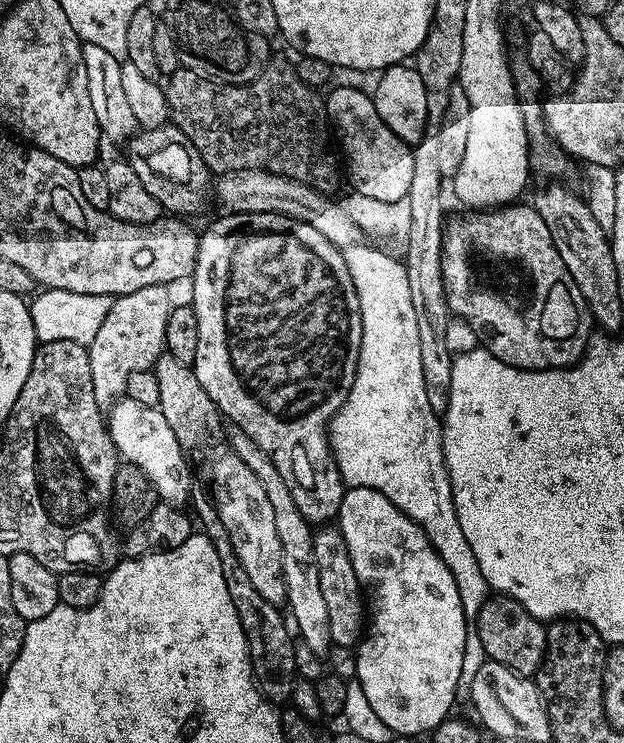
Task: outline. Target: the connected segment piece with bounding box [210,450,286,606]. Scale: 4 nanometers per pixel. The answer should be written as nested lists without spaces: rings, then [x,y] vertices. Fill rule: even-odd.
[[[231,450],[220,452],[212,460],[212,489],[210,489],[212,501],[216,506],[218,516],[222,518],[222,523],[229,531],[231,545],[234,552],[242,562],[242,567],[246,570],[247,577],[250,578],[251,585],[254,586],[267,602],[274,605],[283,605],[286,601],[286,582],[282,574],[282,550],[278,542],[278,529],[274,526],[274,510],[270,507],[270,498],[266,498],[266,489],[262,487],[262,482],[254,475],[254,470],[242,462],[236,453]]]

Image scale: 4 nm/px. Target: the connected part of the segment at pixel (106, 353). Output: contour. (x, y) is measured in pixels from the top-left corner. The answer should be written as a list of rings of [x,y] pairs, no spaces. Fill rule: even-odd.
[[[165,285],[150,286],[113,299],[94,342],[87,347],[94,398],[102,410],[110,409],[124,396],[130,374],[140,370],[151,371],[164,353],[166,320],[172,309],[169,292]]]

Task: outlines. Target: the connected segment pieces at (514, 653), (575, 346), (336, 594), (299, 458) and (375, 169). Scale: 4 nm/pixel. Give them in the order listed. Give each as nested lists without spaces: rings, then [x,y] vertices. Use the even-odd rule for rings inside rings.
[[[503,594],[489,595],[488,599],[479,605],[474,631],[478,638],[482,638],[482,650],[487,659],[506,666],[519,676],[532,678],[540,671],[544,652],[548,649],[545,625],[534,619],[514,598]]]
[[[516,202],[511,206],[500,206],[495,210],[484,210],[479,214],[468,214],[472,216],[460,216],[456,221],[449,223],[444,229],[444,249],[442,250],[442,278],[444,279],[444,297],[448,303],[448,311],[453,317],[465,320],[470,326],[470,330],[474,330],[477,341],[489,352],[494,354],[494,358],[498,358],[503,364],[509,364],[515,368],[526,368],[529,370],[543,370],[545,368],[567,368],[576,363],[581,356],[584,355],[584,349],[588,347],[590,337],[594,332],[594,321],[590,310],[586,306],[586,298],[582,298],[582,290],[578,290],[578,286],[574,286],[574,278],[570,278],[570,270],[566,270],[566,262],[562,262],[562,254],[558,254],[558,250],[554,246],[554,238],[550,238],[550,230],[546,228],[546,222],[542,222],[542,218],[536,213],[535,207],[522,204],[524,202]]]
[[[336,526],[317,527],[312,537],[318,562],[318,579],[322,585],[322,595],[326,597],[326,610],[330,617],[332,643],[337,649],[355,649],[366,632],[366,600],[354,574],[354,562],[350,562],[346,538]]]
[[[233,212],[220,214],[216,221],[205,232],[199,233],[198,258],[196,268],[192,271],[192,297],[190,303],[194,314],[198,314],[198,354],[194,365],[202,388],[216,403],[220,415],[236,423],[239,431],[245,432],[253,442],[278,466],[278,474],[286,481],[290,495],[298,505],[298,510],[313,526],[332,522],[340,515],[342,498],[346,485],[336,465],[332,448],[328,445],[328,426],[336,417],[336,411],[346,402],[350,394],[350,386],[354,386],[354,378],[358,370],[358,354],[362,346],[362,310],[358,306],[358,294],[352,285],[350,270],[346,266],[343,251],[318,234],[314,226],[306,222],[298,222],[289,216],[275,216],[269,212]]]
[[[335,88],[327,93],[326,107],[331,127],[342,149],[346,180],[352,183],[351,191],[378,198],[381,202],[398,202],[408,198],[410,181],[414,178],[413,149],[405,140],[398,138],[398,134],[394,134],[382,118],[378,118],[376,101],[369,93],[367,96],[360,88]]]

